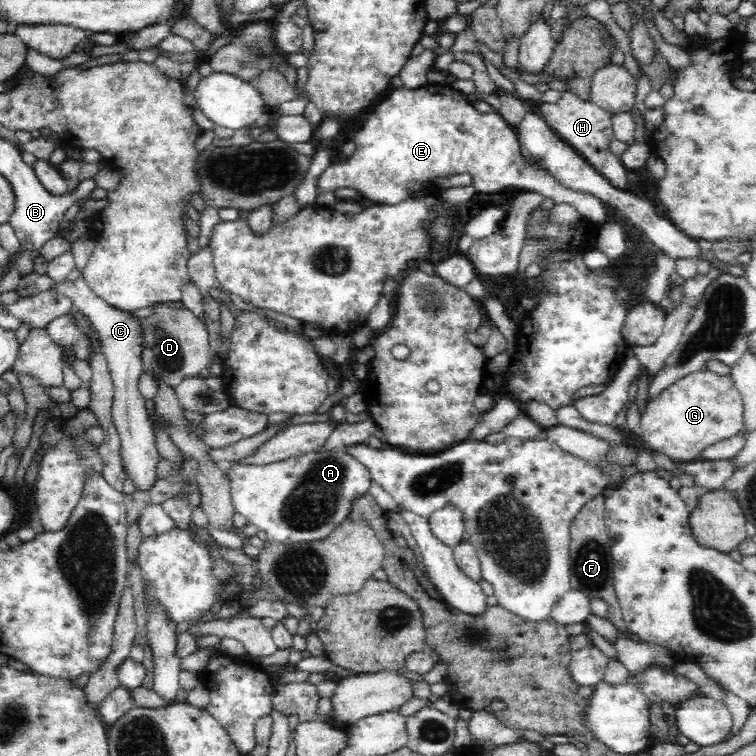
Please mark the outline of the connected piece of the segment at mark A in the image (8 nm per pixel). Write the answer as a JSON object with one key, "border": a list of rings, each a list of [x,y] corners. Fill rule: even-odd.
{"border":[[[342,448],[324,451],[310,451],[271,465],[243,464],[240,460],[227,462],[223,467],[228,479],[234,512],[241,514],[248,523],[264,530],[267,539],[283,544],[323,540],[348,516],[351,503],[367,494],[372,476],[361,462]]]}

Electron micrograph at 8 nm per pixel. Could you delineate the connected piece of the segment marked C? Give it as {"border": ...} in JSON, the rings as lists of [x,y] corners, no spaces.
{"border":[[[35,272],[24,275],[19,280],[15,290],[21,297],[44,292],[46,288],[55,288],[73,302],[74,306],[92,323],[101,342],[101,352],[108,362],[112,381],[114,381],[114,401],[111,408],[111,416],[116,431],[120,434],[120,454],[123,458],[125,472],[131,476],[138,491],[148,491],[156,481],[156,462],[158,462],[157,442],[155,432],[152,430],[148,413],[145,407],[147,402],[139,390],[139,379],[144,373],[142,365],[141,318],[134,315],[133,311],[113,308],[102,298],[95,296],[83,277],[74,281],[54,282],[48,275],[40,275]]]}

